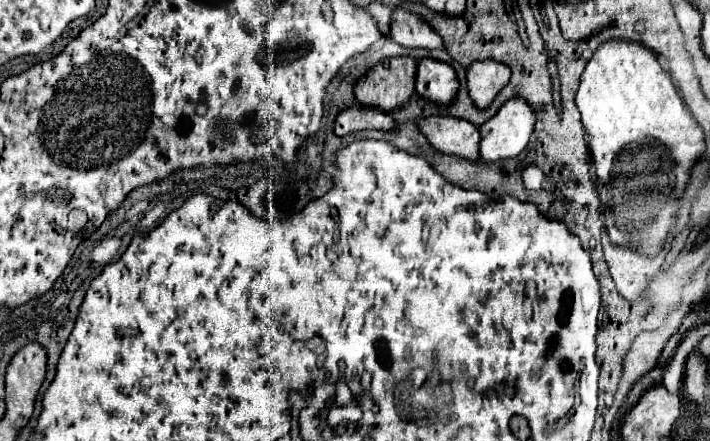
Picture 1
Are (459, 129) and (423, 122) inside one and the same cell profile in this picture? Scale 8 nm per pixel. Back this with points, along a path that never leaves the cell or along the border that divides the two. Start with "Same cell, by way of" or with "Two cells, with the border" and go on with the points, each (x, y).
Same cell, by way of (445, 136)

